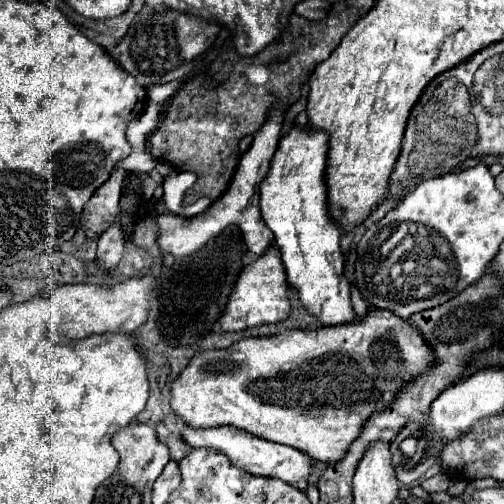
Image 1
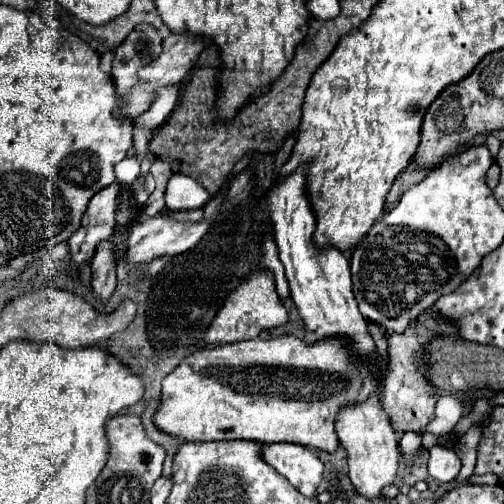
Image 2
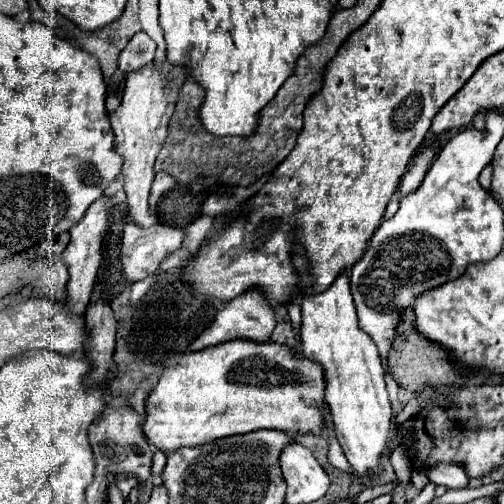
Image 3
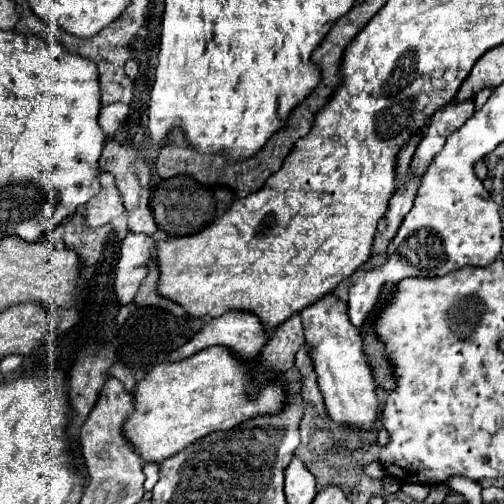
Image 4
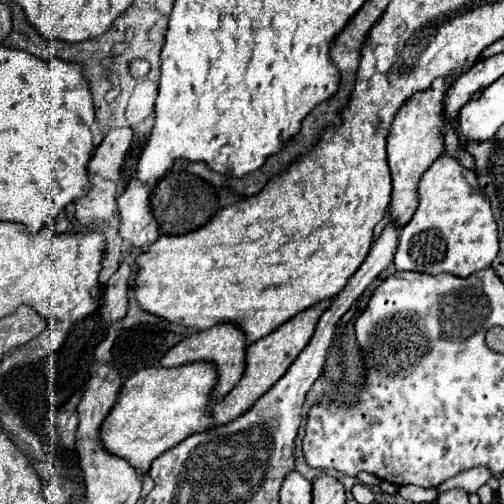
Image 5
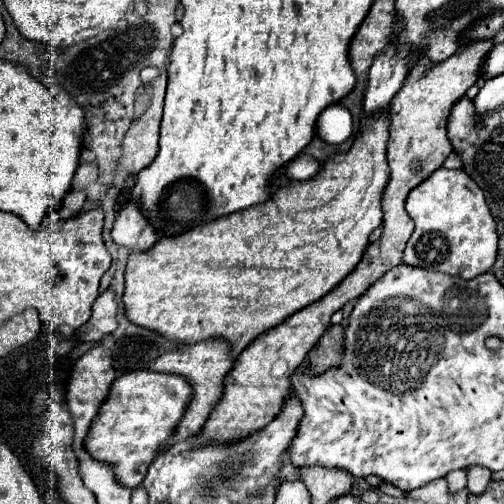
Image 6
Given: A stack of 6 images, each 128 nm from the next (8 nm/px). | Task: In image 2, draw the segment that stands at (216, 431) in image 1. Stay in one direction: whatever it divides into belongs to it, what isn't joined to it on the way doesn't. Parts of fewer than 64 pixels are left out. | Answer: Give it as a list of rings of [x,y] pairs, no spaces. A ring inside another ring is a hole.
[[[264,444],[264,460],[276,468],[304,496],[314,496],[322,482],[324,464],[318,454],[300,444]]]

